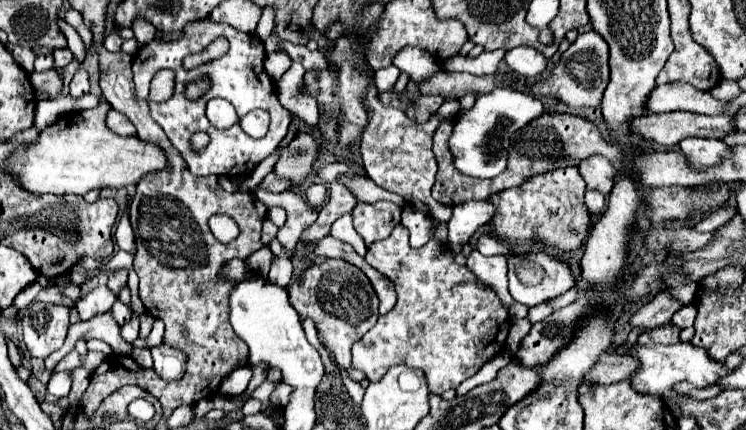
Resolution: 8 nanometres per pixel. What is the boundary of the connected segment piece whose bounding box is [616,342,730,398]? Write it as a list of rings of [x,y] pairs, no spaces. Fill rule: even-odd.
[[[680,342],[680,344],[674,344],[674,346],[662,346],[662,344],[618,344],[616,350],[624,350],[626,356],[632,356],[634,360],[638,360],[638,368],[634,372],[634,378],[630,378],[630,384],[634,390],[642,392],[642,394],[658,394],[662,398],[672,398],[672,396],[678,396],[672,386],[676,382],[692,382],[694,386],[698,388],[706,388],[710,384],[714,384],[718,378],[726,376],[730,370],[724,368],[720,362],[716,360],[710,360],[706,350],[704,348],[696,348],[688,342]]]

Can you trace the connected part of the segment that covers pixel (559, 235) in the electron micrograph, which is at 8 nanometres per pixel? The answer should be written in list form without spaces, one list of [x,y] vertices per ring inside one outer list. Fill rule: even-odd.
[[[558,168],[554,172],[532,176],[518,188],[494,194],[490,200],[496,206],[496,216],[492,220],[496,224],[498,238],[508,240],[510,244],[538,240],[546,246],[560,248],[564,254],[578,250],[590,228],[590,216],[584,206],[584,190],[586,186],[578,168]]]

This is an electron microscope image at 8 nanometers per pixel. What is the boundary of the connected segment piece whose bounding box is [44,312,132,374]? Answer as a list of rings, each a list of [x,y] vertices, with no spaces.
[[[104,312],[104,314],[94,316],[92,320],[78,322],[78,324],[74,324],[74,326],[70,326],[64,346],[44,358],[44,368],[46,368],[50,374],[54,374],[58,362],[74,348],[74,344],[76,344],[76,340],[78,340],[80,336],[84,336],[86,340],[90,340],[90,338],[100,338],[100,340],[104,340],[104,342],[108,342],[108,344],[112,346],[114,354],[120,354],[120,356],[128,356],[128,354],[132,352],[132,346],[120,336],[120,326],[118,326],[118,322],[114,320],[112,312]]]

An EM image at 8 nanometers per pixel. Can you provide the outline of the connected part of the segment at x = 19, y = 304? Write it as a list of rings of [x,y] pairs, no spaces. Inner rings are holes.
[[[38,283],[31,284],[22,290],[14,299],[14,306],[16,310],[21,310],[29,306],[38,293],[42,290],[41,286]]]

